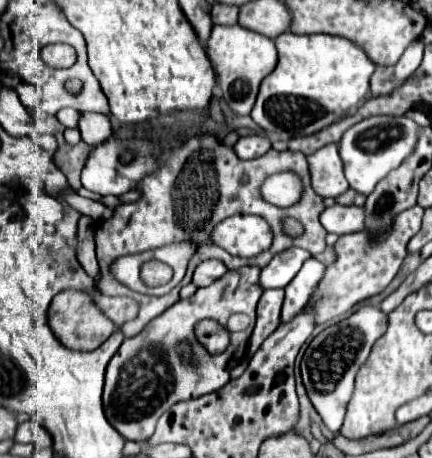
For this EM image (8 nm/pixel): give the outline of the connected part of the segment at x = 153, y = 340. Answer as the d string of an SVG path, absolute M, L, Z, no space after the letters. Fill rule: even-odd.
M242 267L238 271L228 271L224 277L214 281L210 287L198 289L190 299L180 299L176 305L166 309L160 317L152 319L138 335L124 339L118 353L110 359L106 367L106 385L104 385L104 411L106 419L114 429L130 441L148 441L156 429L158 417L168 411L174 403L202 397L206 393L218 391L230 381L230 369L246 355L248 339L254 329L256 303L262 297L264 289L258 285L258 267ZM234 313L246 313L250 325L246 331L230 333L230 345L220 355L208 355L206 347L194 335L194 327L202 319L214 319L226 327L228 319ZM188 341L194 349L194 363L186 365L176 355L176 343Z

